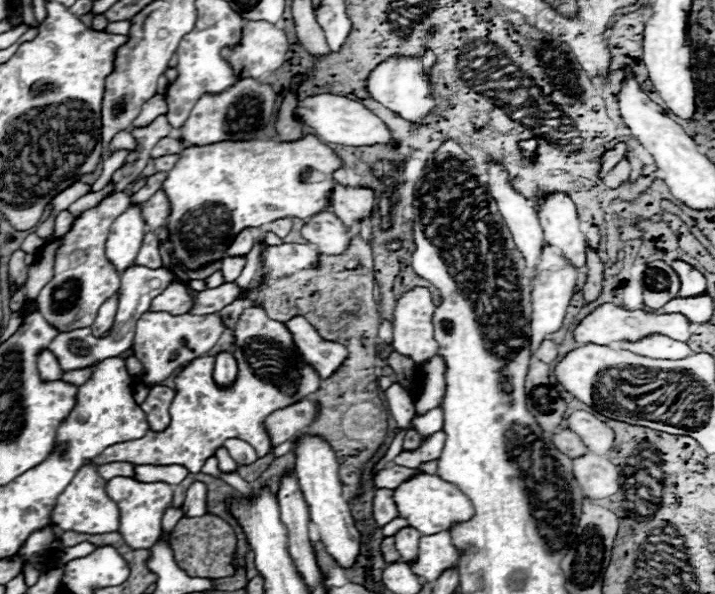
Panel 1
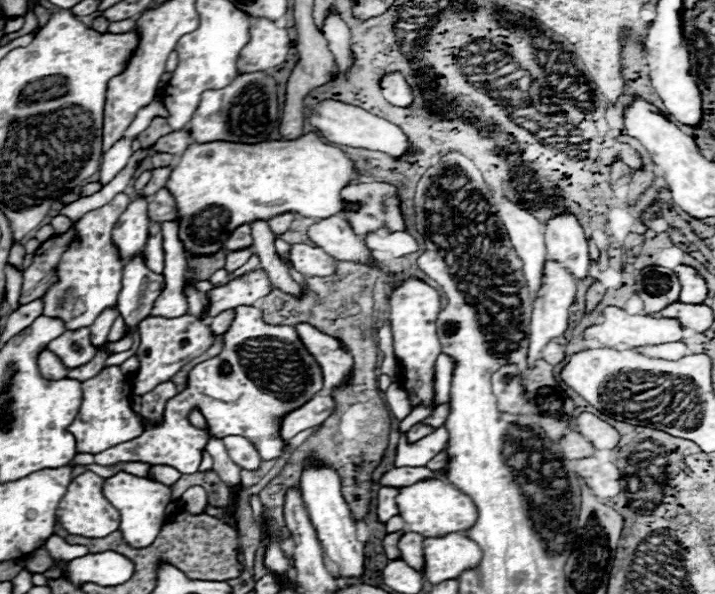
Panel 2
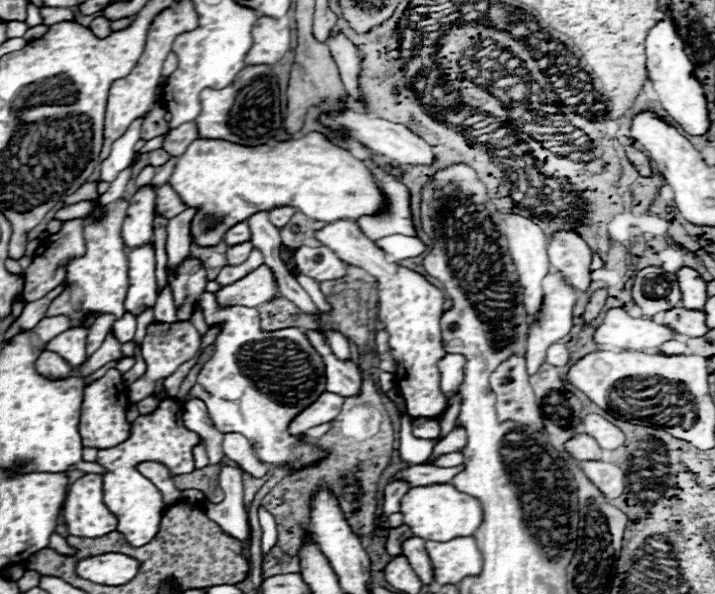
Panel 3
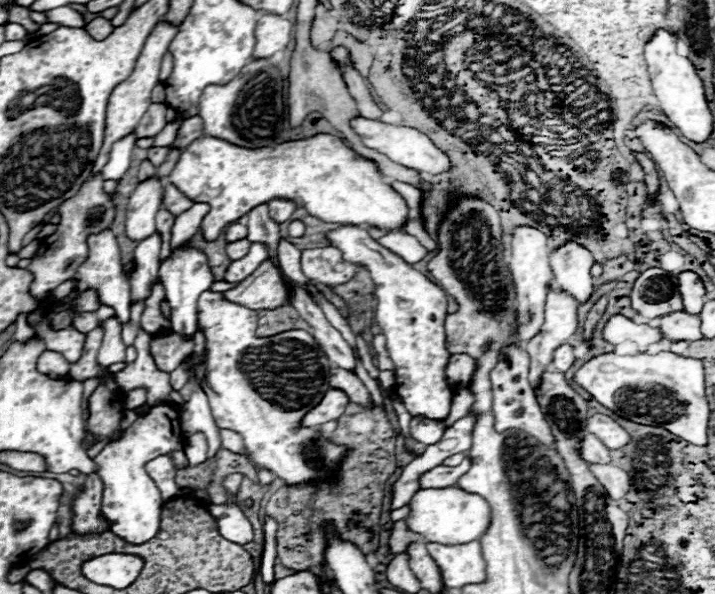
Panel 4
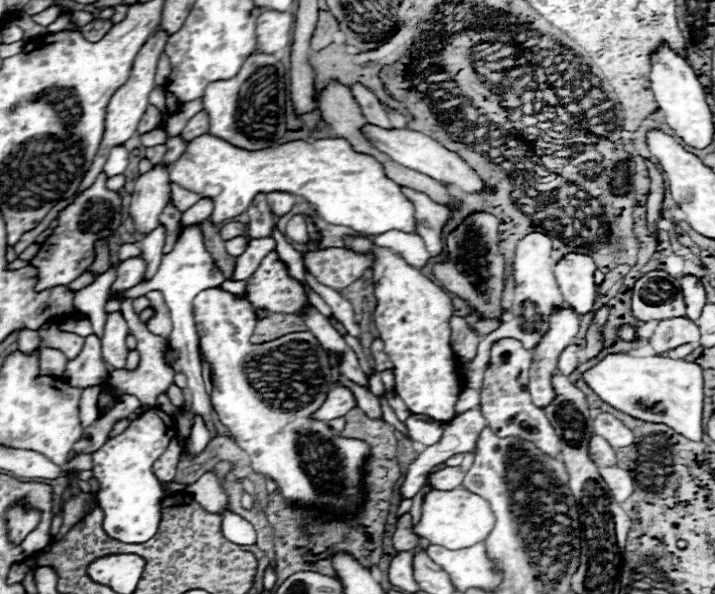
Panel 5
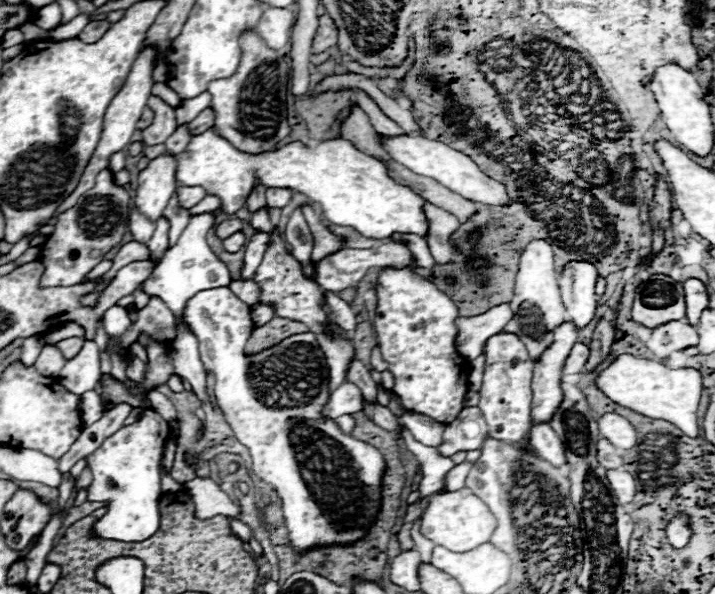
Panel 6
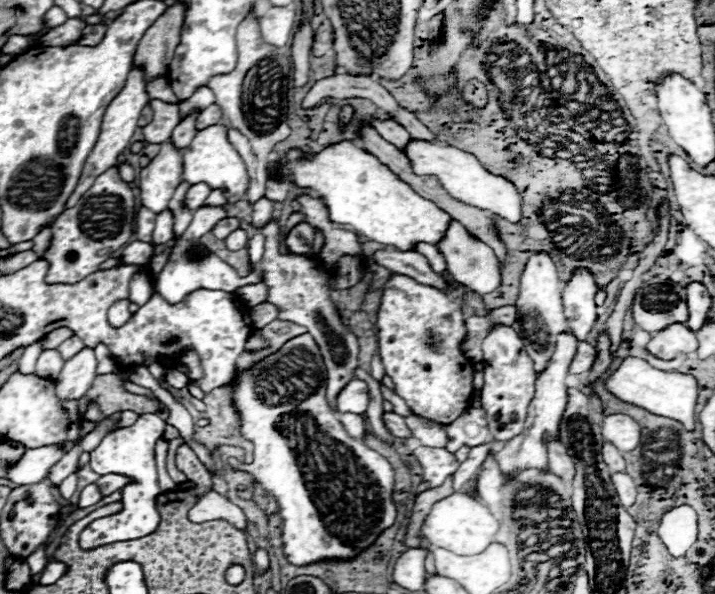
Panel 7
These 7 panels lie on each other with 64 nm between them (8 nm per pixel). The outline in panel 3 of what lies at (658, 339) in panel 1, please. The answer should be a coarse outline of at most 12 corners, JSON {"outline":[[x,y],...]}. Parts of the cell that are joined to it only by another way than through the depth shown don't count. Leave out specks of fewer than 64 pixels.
{"outline":[[678,340],[662,344],[658,354],[678,356],[686,352],[686,344]]}

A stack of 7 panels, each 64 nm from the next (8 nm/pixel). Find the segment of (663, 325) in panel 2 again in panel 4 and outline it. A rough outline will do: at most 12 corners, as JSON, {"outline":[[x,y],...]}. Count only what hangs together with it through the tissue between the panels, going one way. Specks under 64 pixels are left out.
{"outline":[[614,314],[602,338],[644,352],[664,336],[658,328]]}

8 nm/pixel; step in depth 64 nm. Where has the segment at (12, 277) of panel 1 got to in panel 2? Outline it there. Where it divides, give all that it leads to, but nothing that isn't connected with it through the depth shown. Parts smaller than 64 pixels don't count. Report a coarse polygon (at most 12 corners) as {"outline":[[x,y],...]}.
{"outline":[[22,244],[10,248],[8,262],[22,268],[26,252]]}

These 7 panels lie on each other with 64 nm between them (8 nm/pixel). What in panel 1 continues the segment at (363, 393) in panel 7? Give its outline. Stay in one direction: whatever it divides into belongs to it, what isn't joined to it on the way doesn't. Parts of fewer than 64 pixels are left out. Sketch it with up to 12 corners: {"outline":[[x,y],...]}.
{"outline":[[302,400],[266,418],[272,446],[278,446],[316,416],[316,404]]}

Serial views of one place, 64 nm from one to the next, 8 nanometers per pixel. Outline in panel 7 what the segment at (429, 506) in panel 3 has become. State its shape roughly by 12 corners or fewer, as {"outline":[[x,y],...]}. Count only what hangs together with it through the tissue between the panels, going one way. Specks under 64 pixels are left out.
{"outline":[[466,492],[438,500],[422,536],[456,554],[492,544],[498,520]]}

